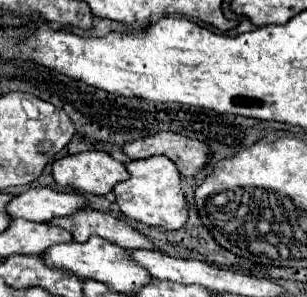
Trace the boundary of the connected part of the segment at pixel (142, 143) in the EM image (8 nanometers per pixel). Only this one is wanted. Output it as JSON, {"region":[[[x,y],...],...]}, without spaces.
{"region":[[[157,132],[155,136],[127,144],[125,154],[131,158],[149,158],[163,154],[175,162],[183,176],[195,176],[211,158],[211,148],[205,142],[185,138],[181,134]]]}

